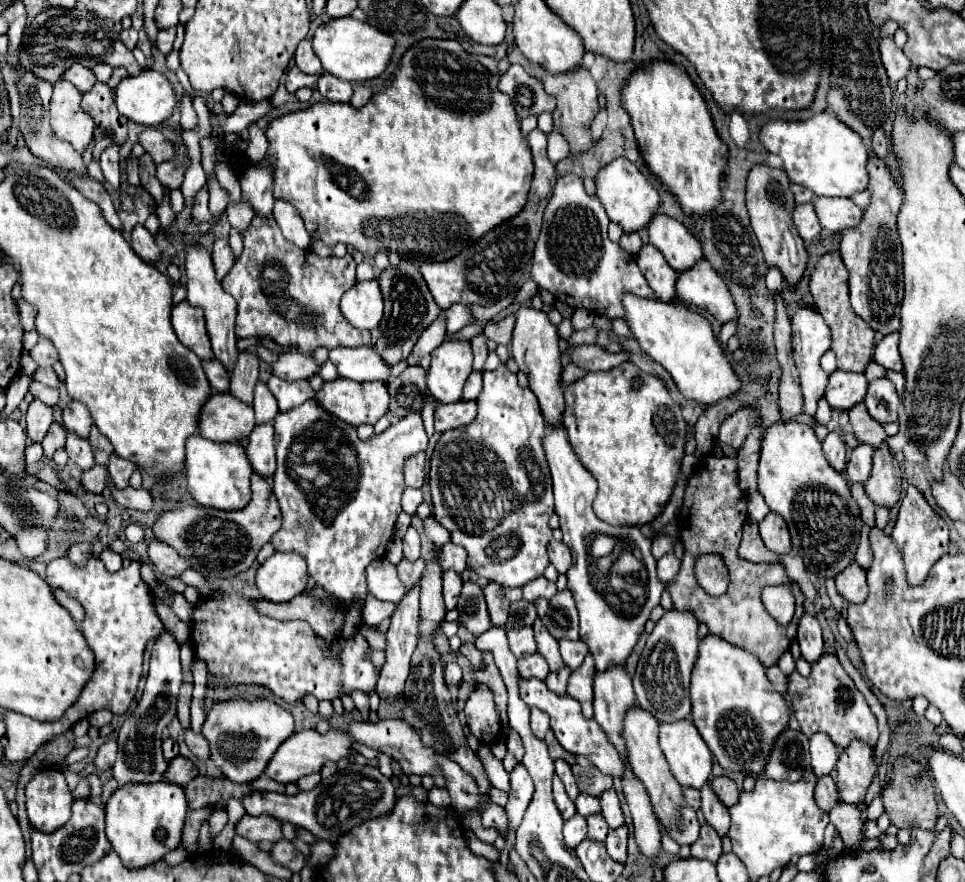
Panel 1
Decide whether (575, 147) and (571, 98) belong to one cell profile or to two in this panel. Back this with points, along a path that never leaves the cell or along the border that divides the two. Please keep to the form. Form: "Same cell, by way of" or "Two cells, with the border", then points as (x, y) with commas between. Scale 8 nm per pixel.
Same cell, by way of (575, 121)

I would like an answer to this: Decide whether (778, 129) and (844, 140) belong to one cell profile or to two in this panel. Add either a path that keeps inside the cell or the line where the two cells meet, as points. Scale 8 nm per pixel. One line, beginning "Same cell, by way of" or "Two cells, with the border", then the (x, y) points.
Same cell, by way of (812, 134)

